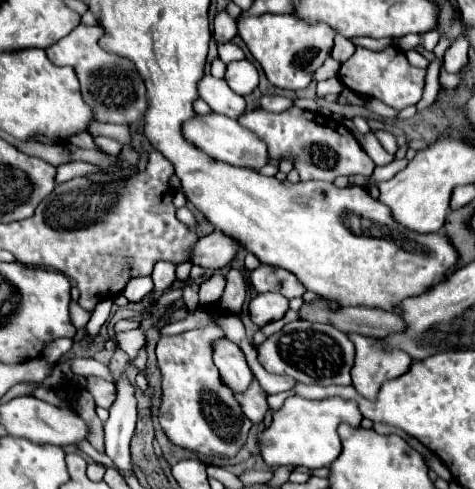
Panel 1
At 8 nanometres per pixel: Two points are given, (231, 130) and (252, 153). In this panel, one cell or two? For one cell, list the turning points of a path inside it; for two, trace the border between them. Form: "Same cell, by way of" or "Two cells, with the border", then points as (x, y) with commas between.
Same cell, by way of (245, 141)

